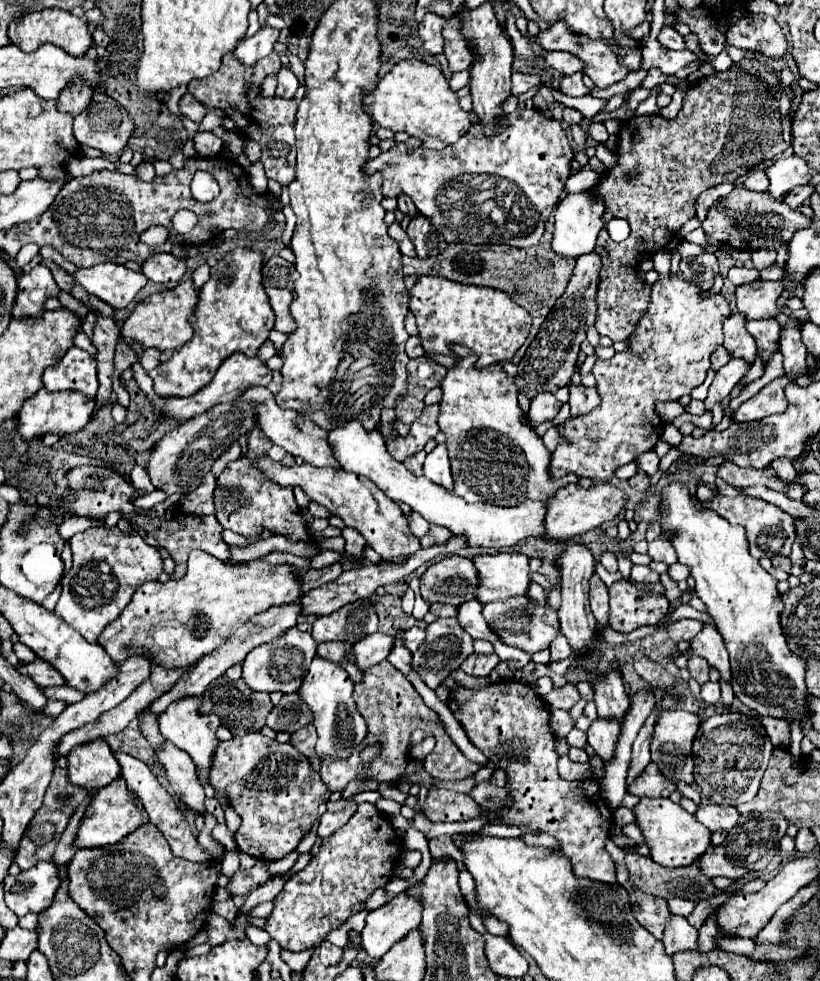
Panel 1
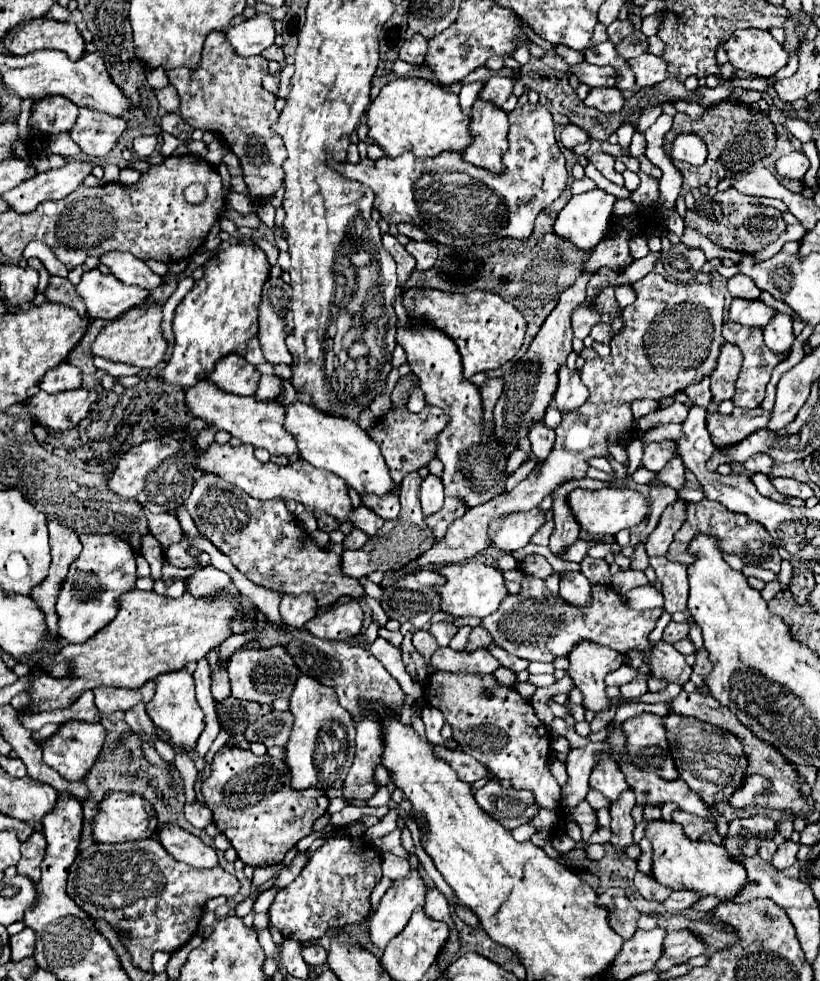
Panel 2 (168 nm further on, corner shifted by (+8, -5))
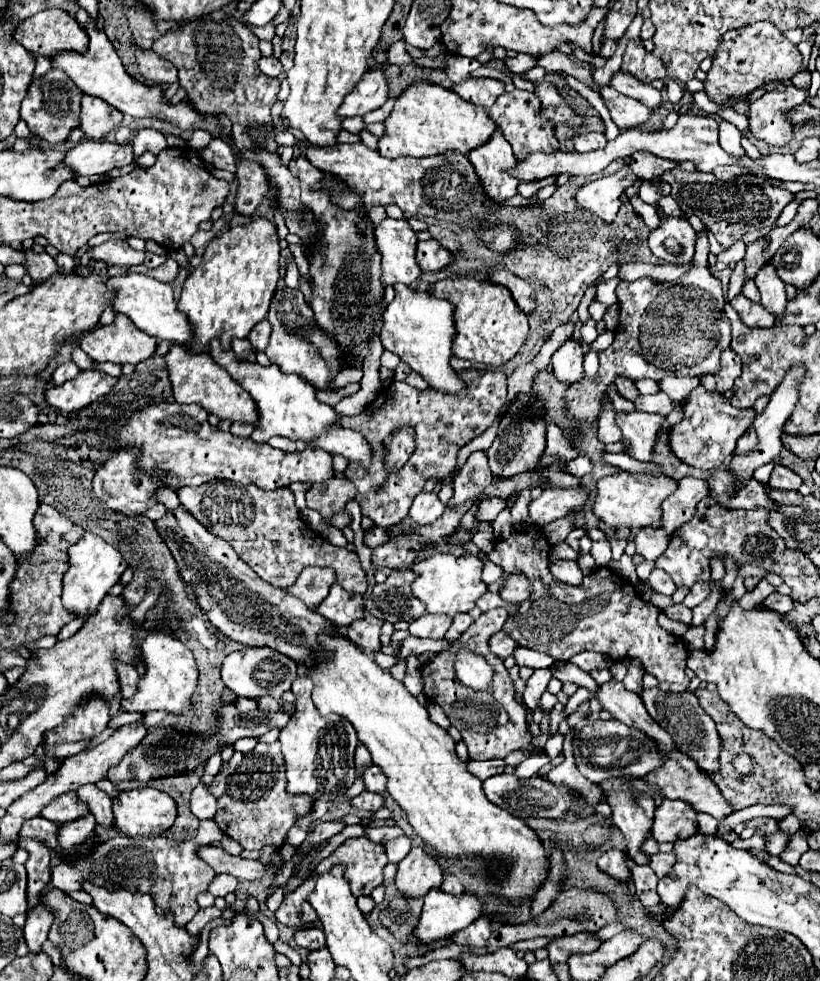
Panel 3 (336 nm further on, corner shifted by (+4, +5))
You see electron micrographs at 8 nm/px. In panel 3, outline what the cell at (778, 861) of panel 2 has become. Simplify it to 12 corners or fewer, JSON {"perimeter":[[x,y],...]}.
{"perimeter":[[787,832],[767,836],[767,852],[779,856],[789,842]]}

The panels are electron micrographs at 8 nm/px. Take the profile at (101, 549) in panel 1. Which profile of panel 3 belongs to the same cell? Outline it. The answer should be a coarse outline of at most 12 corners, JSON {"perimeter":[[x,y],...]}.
{"perimeter":[[93,532],[69,550],[63,606],[95,614],[127,562]]}

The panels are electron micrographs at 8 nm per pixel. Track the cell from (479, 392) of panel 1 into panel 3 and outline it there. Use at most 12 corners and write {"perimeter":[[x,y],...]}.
{"perimeter":[[395,284],[381,330],[431,388],[467,388],[449,364],[451,302]]}

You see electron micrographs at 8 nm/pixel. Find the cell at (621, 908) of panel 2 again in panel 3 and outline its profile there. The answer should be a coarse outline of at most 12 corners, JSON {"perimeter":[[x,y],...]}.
{"perimeter":[[569,888],[535,920],[491,934],[495,952],[535,936],[599,930],[617,920],[611,894]]}

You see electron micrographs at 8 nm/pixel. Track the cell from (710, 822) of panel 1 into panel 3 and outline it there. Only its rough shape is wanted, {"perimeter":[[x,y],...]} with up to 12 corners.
{"perimeter":[[663,800],[653,836],[673,842],[697,834],[697,810],[683,800]]}

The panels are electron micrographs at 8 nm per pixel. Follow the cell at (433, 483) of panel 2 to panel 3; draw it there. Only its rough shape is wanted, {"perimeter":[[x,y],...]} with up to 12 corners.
{"perimeter":[[419,492],[409,510],[415,524],[431,524],[445,504],[435,492]]}

